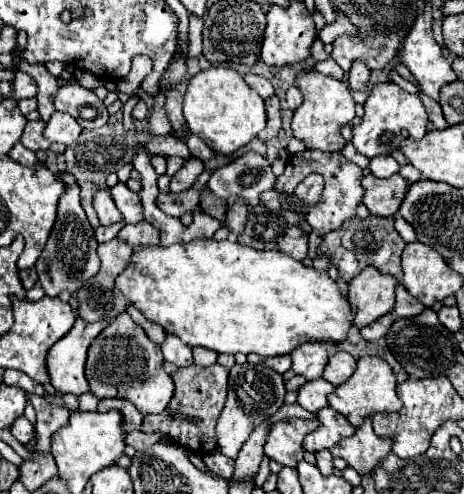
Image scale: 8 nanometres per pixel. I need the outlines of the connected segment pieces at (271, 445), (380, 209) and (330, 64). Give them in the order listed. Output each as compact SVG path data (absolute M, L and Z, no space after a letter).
M285 419L273 425L269 439L265 441L265 455L281 465L295 467L303 459L303 437L319 427L319 421L305 419Z
M369 173L363 177L361 185L365 189L365 195L363 195L365 207L379 217L393 217L399 211L405 199L405 193L409 189L409 183L401 175L377 179Z
M325 59L325 61L317 63L317 65L315 65L315 71L323 73L323 75L329 75L329 77L333 77L333 79L343 79L343 77L345 77L343 69L341 69L333 59Z

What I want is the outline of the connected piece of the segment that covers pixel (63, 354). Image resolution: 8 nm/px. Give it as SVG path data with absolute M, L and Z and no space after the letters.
M77 317L73 329L49 349L47 371L55 391L73 395L89 391L89 383L85 379L87 349L105 327L107 323L85 323Z

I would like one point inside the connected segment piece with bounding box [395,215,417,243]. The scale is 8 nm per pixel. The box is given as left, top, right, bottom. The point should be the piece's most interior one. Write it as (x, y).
(401, 225)

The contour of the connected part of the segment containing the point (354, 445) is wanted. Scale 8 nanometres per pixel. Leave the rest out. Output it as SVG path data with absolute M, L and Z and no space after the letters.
M365 419L365 423L355 431L355 435L341 439L341 443L331 449L331 455L345 459L349 467L353 467L359 475L365 475L371 473L375 465L391 453L389 443L389 439L377 437L373 433L371 419Z

